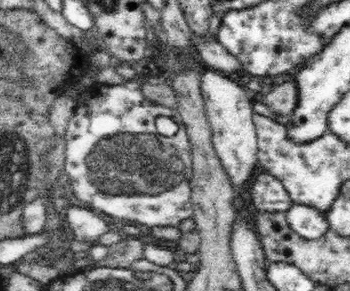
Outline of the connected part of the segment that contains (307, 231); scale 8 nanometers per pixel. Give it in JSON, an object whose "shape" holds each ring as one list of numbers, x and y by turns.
{"shape":[[293,204,285,213,288,226,301,239,315,241,330,230,326,216,318,215,318,212,310,210,310,207]]}

